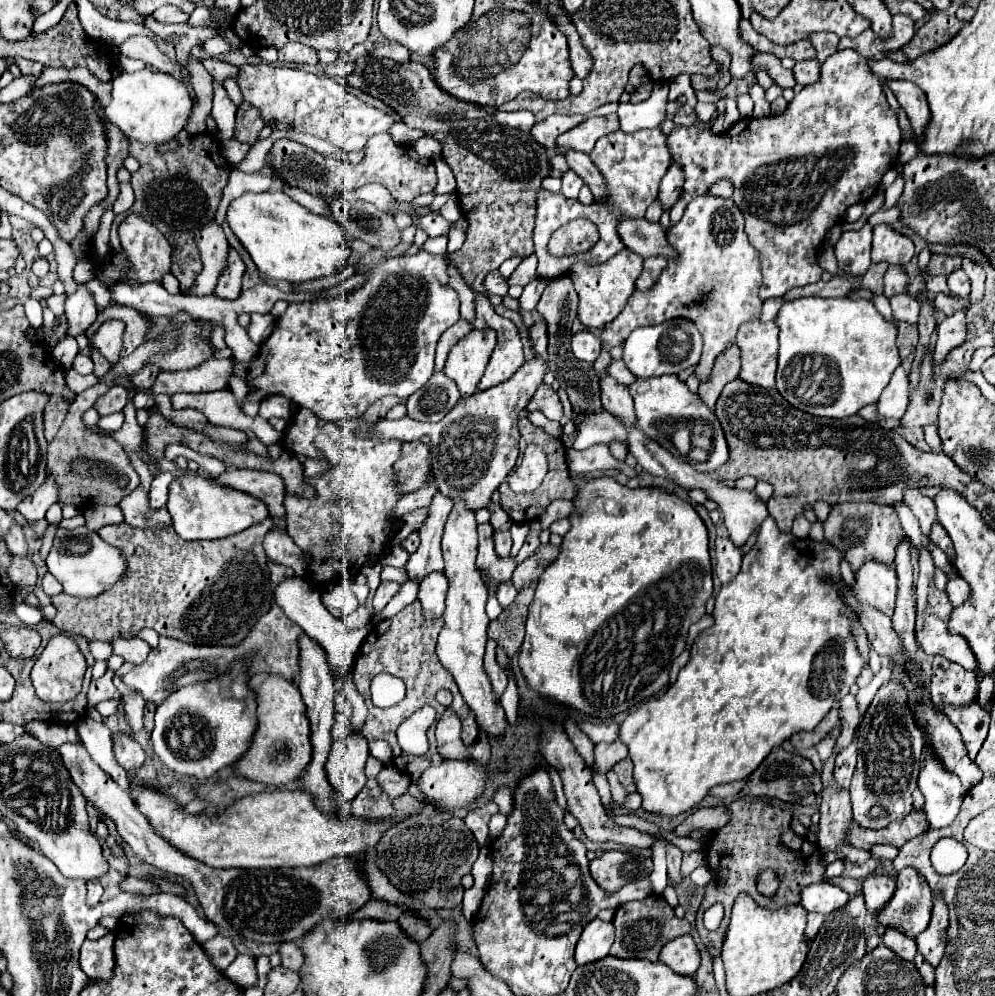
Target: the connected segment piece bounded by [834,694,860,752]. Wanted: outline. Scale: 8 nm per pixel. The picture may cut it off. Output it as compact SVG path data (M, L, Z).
M848 694L844 700L840 700L840 716L842 716L842 732L836 738L836 752L842 752L852 740L854 732L860 724L860 712L858 712L858 700L854 694Z

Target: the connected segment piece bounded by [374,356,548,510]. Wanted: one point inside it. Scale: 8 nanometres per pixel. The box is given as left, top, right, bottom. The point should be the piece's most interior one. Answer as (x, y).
(474, 447)

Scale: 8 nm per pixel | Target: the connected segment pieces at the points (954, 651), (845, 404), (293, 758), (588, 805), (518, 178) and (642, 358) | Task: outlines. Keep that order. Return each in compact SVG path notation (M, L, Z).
M918 548L918 580L916 580L916 640L920 642L922 650L930 656L934 654L942 654L948 660L954 660L956 664L964 666L966 670L978 670L978 660L974 656L974 652L970 650L970 644L966 642L964 636L960 634L952 634L948 628L948 620L950 620L950 612L952 612L952 602L948 600L946 592L940 592L934 586L934 558L930 556L928 548Z
M796 298L780 308L776 318L780 326L780 356L776 388L804 412L826 418L848 418L866 404L874 404L880 398L882 388L890 382L892 372L902 364L898 354L896 324L884 320L884 316L866 298Z
M254 674L250 686L258 692L258 732L244 760L238 760L236 770L250 780L278 786L286 784L304 772L312 758L310 746L310 722L306 716L306 704L296 682L278 674Z
M544 722L542 724L542 742L540 742L540 750L544 754L544 758L548 760L548 764L552 764L560 778L562 778L562 784L564 784L564 794L568 798L568 810L570 814L574 814L574 818L580 822L580 826L584 828L584 834L594 840L594 842L606 842L606 840L612 840L612 842L618 842L630 849L642 849L652 848L658 840L662 840L666 844L666 856L668 856L668 876L672 876L676 882L680 882L680 860L682 860L682 850L678 846L674 846L672 842L668 842L666 838L660 838L660 836L654 836L654 834L642 833L634 828L618 826L614 824L602 802L600 802L600 796L596 792L596 786L592 782L592 772L590 768L586 766L586 762L582 760L582 756L574 750L572 742L568 740L566 732L562 726L556 726L556 724L550 724L550 722Z
M370 54L360 56L354 62L354 72L346 78L350 86L368 92L370 96L386 102L396 110L396 114L412 128L420 128L426 134L438 138L444 144L444 160L450 164L456 188L458 188L458 202L460 208L470 222L466 242L464 246L452 254L454 264L458 266L462 278L476 288L478 292L484 292L482 280L488 272L496 270L504 260L512 256L530 256L534 252L532 246L532 230L534 230L534 192L538 192L540 182L544 176L548 176L548 152L544 148L538 148L538 144L532 140L528 132L514 130L506 124L496 124L492 118L492 108L480 108L470 102L456 100L454 96L446 94L438 84L434 84L432 74L426 66L408 62L406 66L398 66L396 62L388 58L374 58Z
M672 318L658 326L636 328L624 342L624 362L638 378L652 378L662 374L678 374L696 366L702 354L702 334L688 318Z

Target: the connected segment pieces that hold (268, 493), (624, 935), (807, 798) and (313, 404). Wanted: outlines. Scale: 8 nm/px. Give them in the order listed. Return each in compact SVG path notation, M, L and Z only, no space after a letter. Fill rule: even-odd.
M230 468L222 476L218 476L218 482L236 490L242 490L246 494L252 494L268 504L270 514L276 518L274 528L284 528L284 494L286 486L282 476L266 470L248 470L248 468Z
M650 894L644 900L626 902L620 908L616 908L614 926L616 926L616 942L610 948L610 956L646 958L652 962L658 960L658 954L666 942L670 942L672 938L678 938L682 934L690 934L690 930L692 930L692 926L686 918L676 918L672 906L660 894Z
M774 748L764 762L748 776L746 786L740 790L740 796L754 796L754 798L778 798L792 804L814 804L822 790L820 774L814 770L810 760L786 752L782 748Z
M420 250L414 256L390 258L372 268L370 274L370 280L366 280L362 288L346 292L344 296L290 304L276 320L272 334L260 344L258 356L248 366L236 362L234 372L246 378L254 400L280 394L312 410L326 422L338 422L362 416L370 404L388 394L406 400L430 380L434 372L436 342L446 328L460 320L458 294L446 284L448 276L442 256Z

